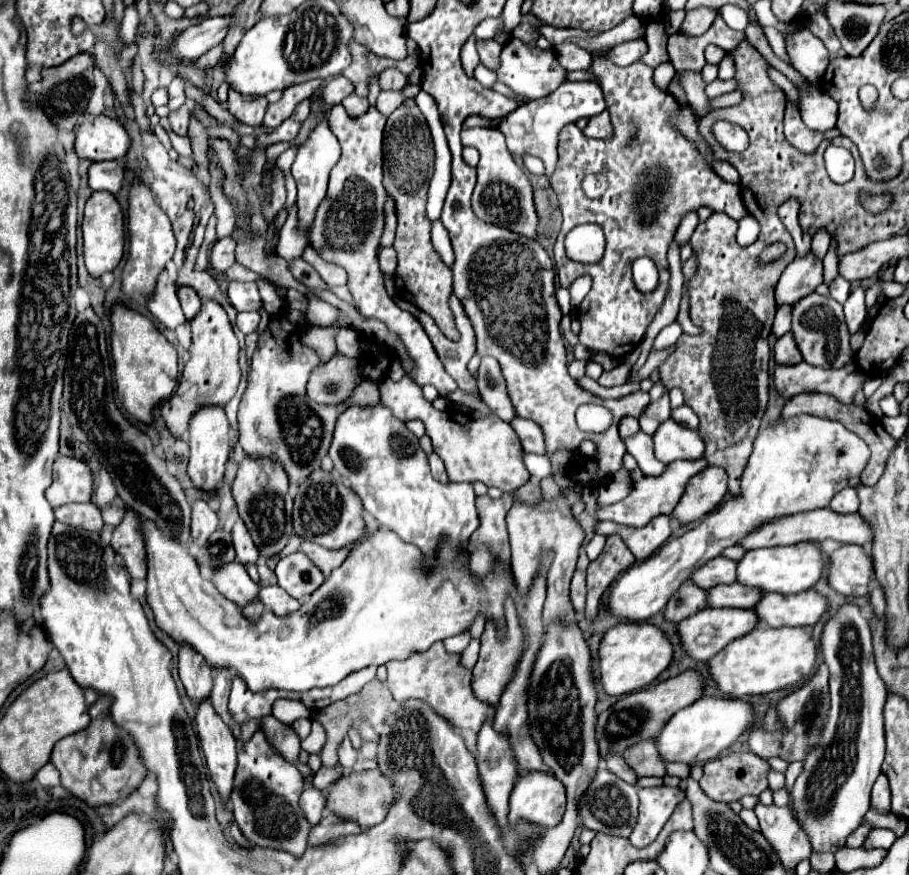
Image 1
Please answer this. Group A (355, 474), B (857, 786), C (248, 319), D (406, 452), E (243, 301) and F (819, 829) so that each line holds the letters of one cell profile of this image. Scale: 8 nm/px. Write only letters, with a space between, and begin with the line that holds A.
A D
B F
C
E

